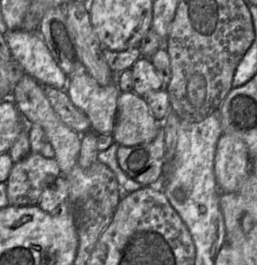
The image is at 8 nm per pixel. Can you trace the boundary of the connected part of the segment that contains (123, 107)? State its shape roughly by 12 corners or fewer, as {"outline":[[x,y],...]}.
{"outline":[[120,93],[112,132],[136,146],[157,136],[161,122],[144,97]]}

